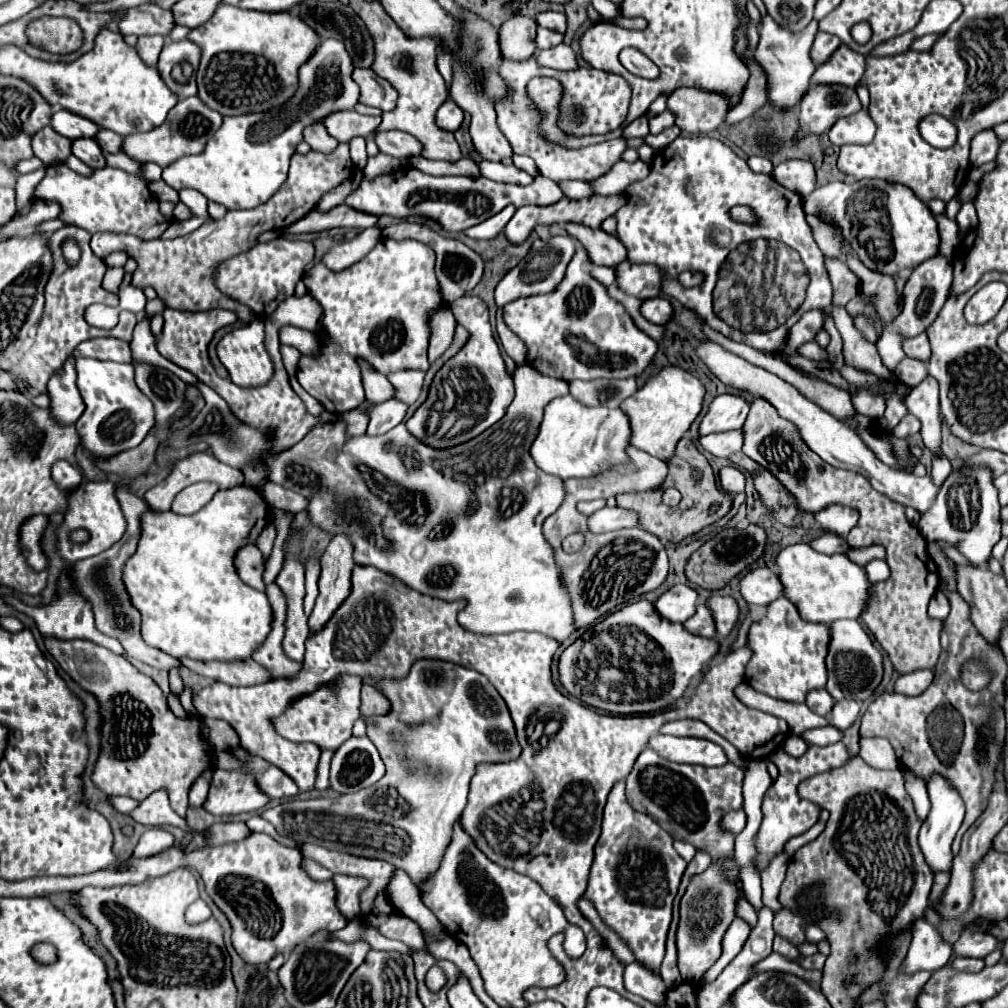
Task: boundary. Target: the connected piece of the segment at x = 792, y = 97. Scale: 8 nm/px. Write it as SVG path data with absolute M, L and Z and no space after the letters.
M763 15L757 29L759 29L759 43L755 47L755 59L767 73L769 101L775 105L781 105L781 107L791 107L797 103L797 99L801 101L803 93L809 87L809 79L815 71L815 65L809 65L809 49L811 49L813 37L817 33L817 21L811 21L803 31L791 33L791 31L779 27L771 19L771 15Z

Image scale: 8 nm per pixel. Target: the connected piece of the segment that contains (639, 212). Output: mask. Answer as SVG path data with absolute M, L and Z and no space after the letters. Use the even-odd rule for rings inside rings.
M681 135L677 137L669 147L661 149L655 153L653 161L651 161L651 173L649 177L635 181L627 187L625 191L627 195L627 205L621 207L615 217L617 217L617 235L619 239L625 243L627 251L629 251L629 261L633 263L655 263L661 267L663 271L663 293L677 299L679 303L683 303L687 309L695 311L713 331L737 341L737 343L745 343L761 353L767 355L777 355L779 359L785 361L785 357L781 357L779 353L785 349L783 339L787 339L787 331L801 319L801 315L805 311L811 309L827 309L831 307L831 299L833 299L833 287L829 281L829 273L825 269L825 261L823 261L823 253L817 247L815 239L813 239L813 231L811 225L805 219L805 211L803 211L803 201L801 195L785 189L783 185L779 185L771 175L763 175L763 173L755 173L749 169L749 165L737 157L725 143L721 143L719 139L707 137L707 135ZM735 205L749 205L751 211L757 217L755 225L747 225L747 223L739 223L731 219L731 209ZM753 239L777 239L783 241L785 245L789 245L791 249L799 251L807 273L811 277L809 289L807 289L807 299L805 303L795 311L793 317L787 319L785 325L777 327L775 331L769 333L741 333L733 327L729 327L725 321L721 321L715 311L713 311L713 287L717 281L717 271L721 267L721 263L725 261L725 257L729 255L729 251L733 251L735 247L739 247L745 241L753 241ZM681 271L697 271L703 275L703 283L697 287L683 287L677 281L677 275Z

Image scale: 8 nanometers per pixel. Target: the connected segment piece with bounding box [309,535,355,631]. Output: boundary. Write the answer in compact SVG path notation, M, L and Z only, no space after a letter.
M337 535L331 539L323 559L321 559L321 577L319 577L319 595L315 607L309 615L309 629L321 629L335 609L345 601L351 591L351 569L353 561L353 545L345 535Z

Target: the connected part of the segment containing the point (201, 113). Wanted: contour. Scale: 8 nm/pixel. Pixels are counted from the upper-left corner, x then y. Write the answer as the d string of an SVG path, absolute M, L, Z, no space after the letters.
M189 97L189 99L181 99L167 115L165 123L155 127L153 131L147 133L135 133L135 135L127 135L123 141L123 151L127 155L131 155L133 159L147 163L153 161L161 167L171 165L173 161L177 161L179 157L185 155L199 155L203 153L207 141L211 139L211 135L215 135L215 131L221 127L223 123L223 115L219 115L217 111L209 109L199 97Z

